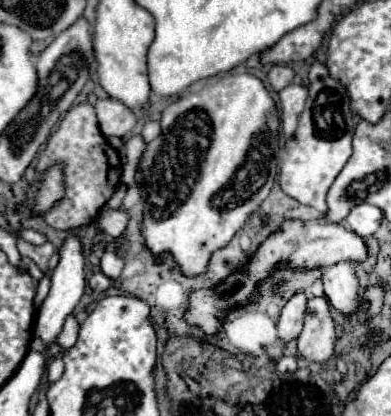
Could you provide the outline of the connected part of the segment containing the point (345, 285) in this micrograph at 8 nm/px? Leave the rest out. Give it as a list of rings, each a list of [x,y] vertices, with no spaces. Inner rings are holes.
[[[349,261],[325,267],[321,279],[325,285],[325,297],[335,309],[339,309],[345,315],[351,315],[355,309],[361,307],[359,281]]]

